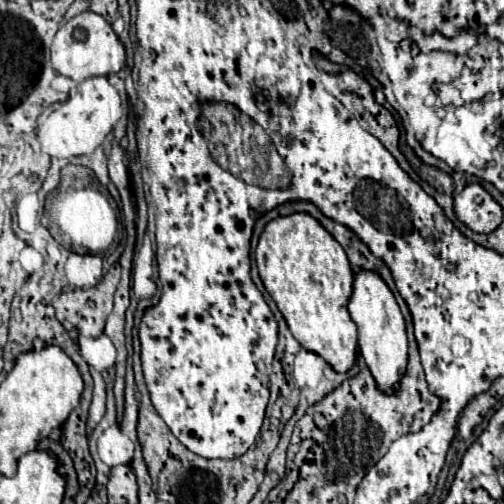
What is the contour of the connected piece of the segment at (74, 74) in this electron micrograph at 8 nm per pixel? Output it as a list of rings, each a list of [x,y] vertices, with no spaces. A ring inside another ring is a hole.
[[[87,11],[75,15],[57,31],[51,45],[51,63],[59,75],[71,77],[73,81],[83,81],[99,75],[107,77],[125,65],[125,49],[111,29],[111,23],[107,23],[105,17]]]

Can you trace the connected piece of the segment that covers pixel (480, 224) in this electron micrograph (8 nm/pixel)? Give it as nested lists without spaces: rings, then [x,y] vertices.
[[[467,185],[454,197],[454,212],[459,221],[477,233],[491,233],[501,223],[501,205],[479,185]]]

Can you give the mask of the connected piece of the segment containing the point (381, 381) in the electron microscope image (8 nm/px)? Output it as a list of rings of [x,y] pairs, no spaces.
[[[361,269],[353,277],[353,293],[347,305],[351,319],[359,331],[359,353],[365,357],[367,367],[371,369],[379,389],[391,391],[399,385],[401,375],[407,367],[407,335],[405,335],[405,319],[401,309],[377,271]]]

